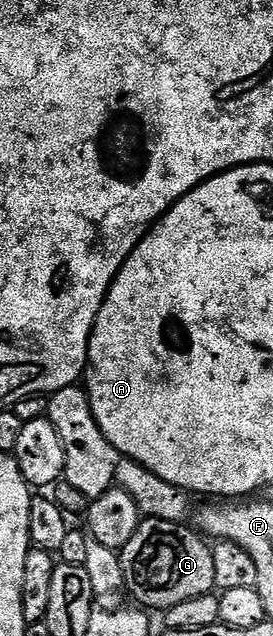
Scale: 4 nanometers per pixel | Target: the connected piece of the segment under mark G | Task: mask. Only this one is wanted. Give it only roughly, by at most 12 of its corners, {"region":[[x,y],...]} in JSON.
{"region":[[144,518],[119,551],[123,585],[163,612],[216,590],[212,546]]}

